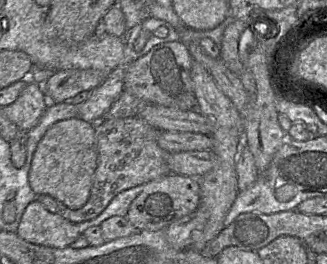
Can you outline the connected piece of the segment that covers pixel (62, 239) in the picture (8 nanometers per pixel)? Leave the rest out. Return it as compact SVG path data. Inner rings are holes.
M38 199L24 210L16 233L32 244L55 248L68 247L82 236L76 224L48 211Z

